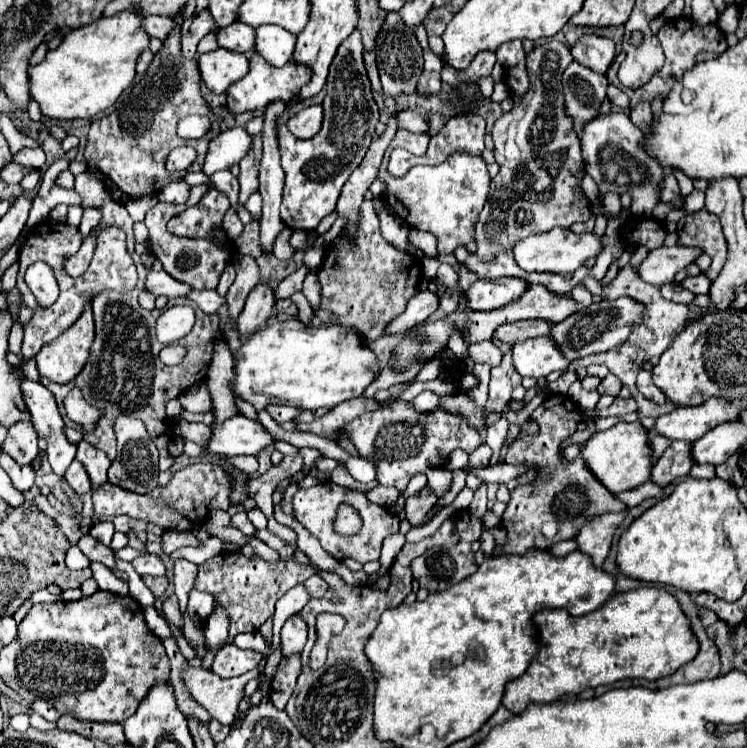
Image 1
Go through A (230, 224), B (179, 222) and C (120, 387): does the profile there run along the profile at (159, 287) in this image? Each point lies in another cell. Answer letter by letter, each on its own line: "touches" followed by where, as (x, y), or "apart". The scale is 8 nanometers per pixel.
A: apart
B: apart
C: touches (145, 279)

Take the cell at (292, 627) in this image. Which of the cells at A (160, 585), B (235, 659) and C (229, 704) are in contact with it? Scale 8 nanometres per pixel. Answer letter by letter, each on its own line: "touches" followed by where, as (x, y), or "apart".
A: apart
B: apart
C: apart

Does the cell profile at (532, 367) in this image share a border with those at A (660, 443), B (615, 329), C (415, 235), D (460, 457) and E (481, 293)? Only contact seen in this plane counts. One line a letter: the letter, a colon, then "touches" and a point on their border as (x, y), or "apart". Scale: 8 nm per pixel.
A: apart
B: touches (561, 349)
C: apart
D: apart
E: apart

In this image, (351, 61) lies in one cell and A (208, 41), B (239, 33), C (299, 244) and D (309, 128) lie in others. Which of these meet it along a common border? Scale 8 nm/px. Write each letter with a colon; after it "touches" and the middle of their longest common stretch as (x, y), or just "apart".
A: apart
B: apart
C: touches (301, 229)
D: touches (319, 126)

